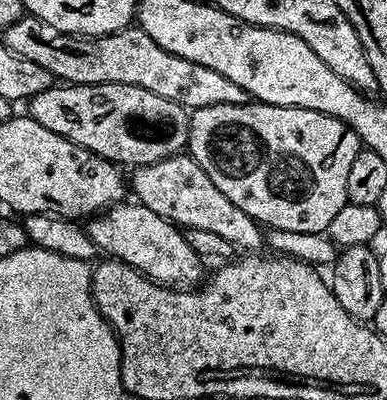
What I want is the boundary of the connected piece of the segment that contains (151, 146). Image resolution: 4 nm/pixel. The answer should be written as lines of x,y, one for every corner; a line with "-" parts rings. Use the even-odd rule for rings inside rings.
54,84
46,88
46,92
38,92
38,96
27,99
27,106
27,117
42,124
42,128
50,128
50,132
58,132
58,136
70,140
74,145
86,148
121,167
154,164
181,153
187,147
190,136
189,111
174,100
166,100
166,96
158,96
158,92
146,92
146,88
138,88
134,84

